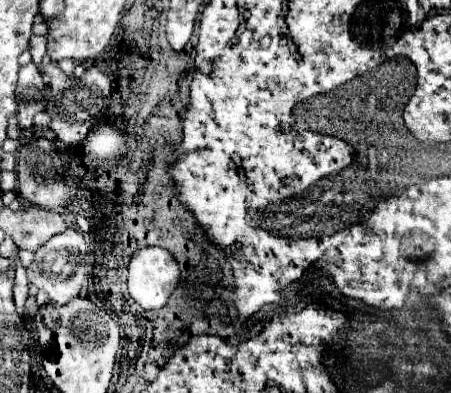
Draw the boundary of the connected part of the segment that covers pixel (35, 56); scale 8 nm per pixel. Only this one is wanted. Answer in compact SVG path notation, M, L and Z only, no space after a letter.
M32 36L30 38L30 54L32 54L32 60L36 62L36 64L40 64L42 62L42 58L44 58L44 54L46 54L46 36Z

